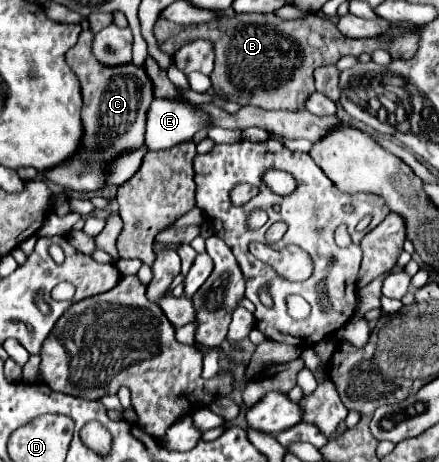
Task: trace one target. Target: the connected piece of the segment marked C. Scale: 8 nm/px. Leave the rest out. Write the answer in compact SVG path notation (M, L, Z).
M89 31L87 37L81 37L75 45L67 51L67 65L71 67L71 71L75 73L75 77L81 83L81 95L83 95L83 109L81 109L81 123L83 123L83 137L79 143L79 149L75 151L75 155L71 155L71 159L65 159L63 163L47 169L43 173L45 179L61 185L67 191L81 191L81 193L93 193L99 189L105 189L109 183L109 167L111 163L121 157L127 151L135 151L143 145L143 131L145 131L145 115L149 109L149 103L153 101L153 87L151 81L145 73L143 67L135 67L135 65L123 65L123 67L103 67L93 55L91 55L91 39L89 39Z

